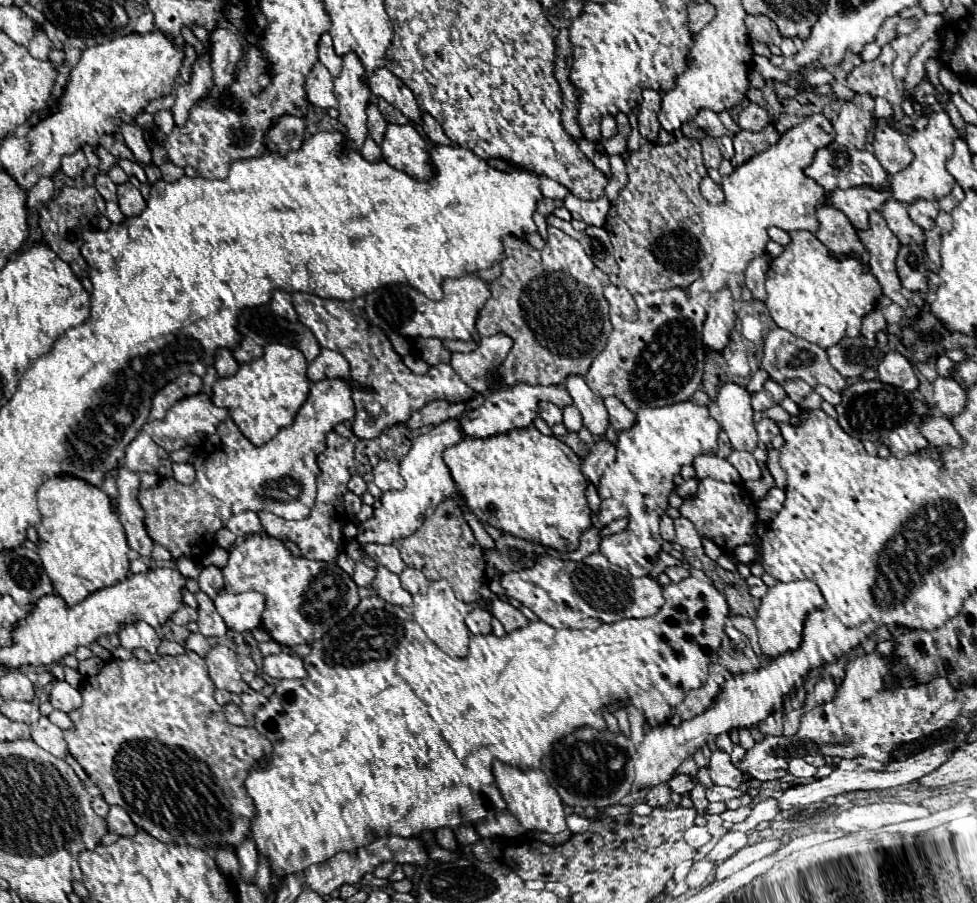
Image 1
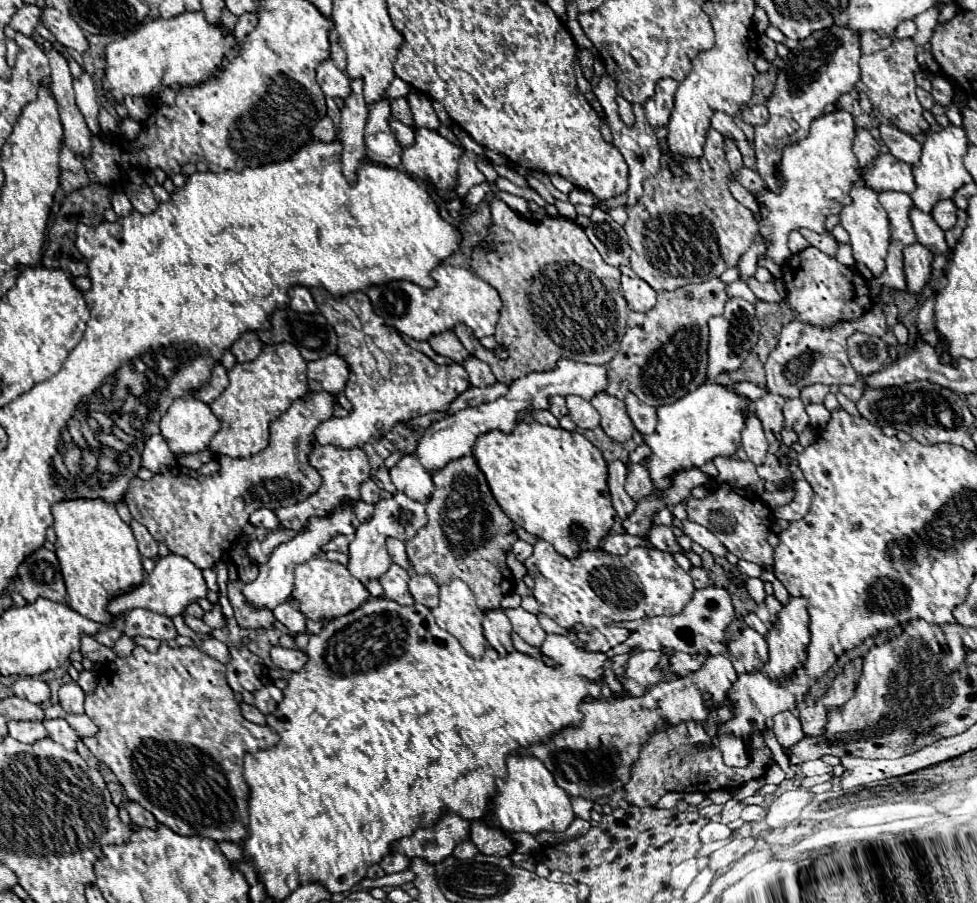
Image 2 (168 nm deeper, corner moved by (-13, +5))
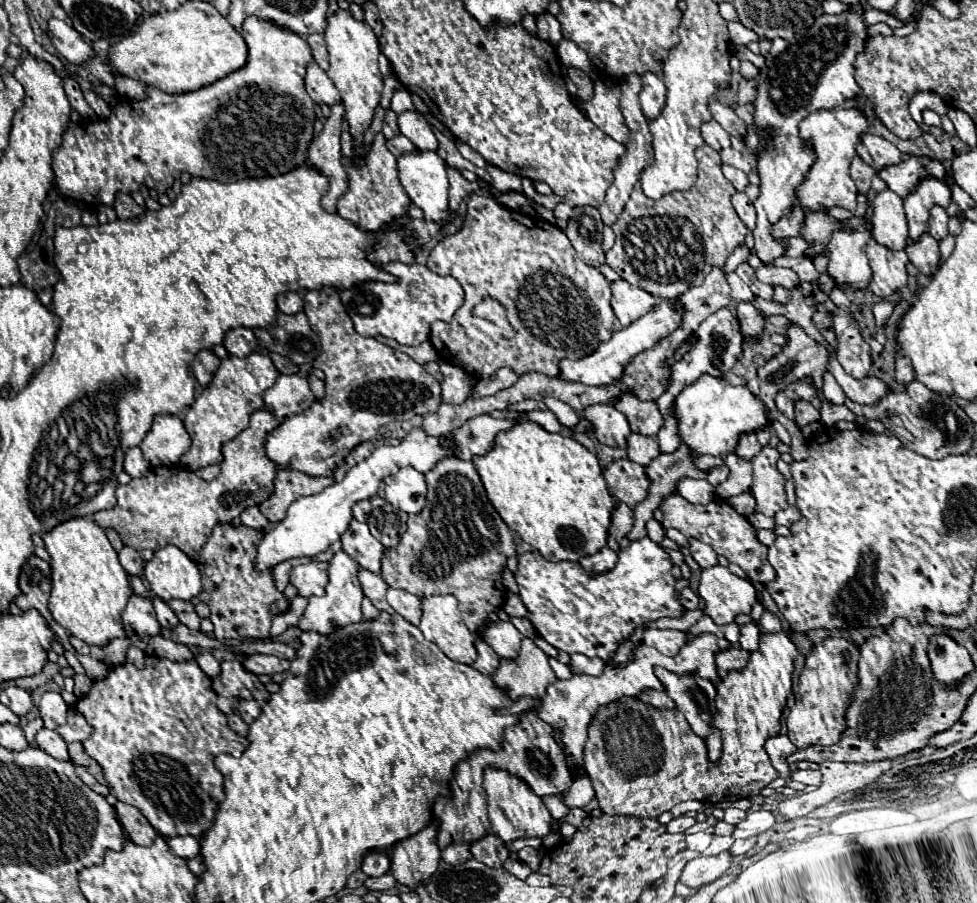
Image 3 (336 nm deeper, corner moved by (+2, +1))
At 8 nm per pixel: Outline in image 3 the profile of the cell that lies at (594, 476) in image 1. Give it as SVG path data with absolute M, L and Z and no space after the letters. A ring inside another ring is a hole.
M616 501L616 507L612 509L612 525L608 529L608 547L618 551L620 539L624 539L630 529L632 529L632 509Z

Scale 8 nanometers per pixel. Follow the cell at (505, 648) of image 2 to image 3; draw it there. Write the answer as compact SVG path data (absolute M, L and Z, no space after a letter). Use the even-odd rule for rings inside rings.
M480 635L480 643L478 643L478 659L472 663L472 667L476 667L478 671L484 671L484 673L494 673L496 667L498 667L498 655L496 651L486 643L486 639Z

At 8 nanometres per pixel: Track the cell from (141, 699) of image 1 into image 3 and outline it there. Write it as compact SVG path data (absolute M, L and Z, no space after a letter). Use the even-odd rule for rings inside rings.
M146 657L142 669L132 663L112 667L110 673L94 681L90 691L74 705L94 729L92 737L82 743L84 751L102 767L114 797L134 805L164 839L178 835L202 839L210 831L218 805L224 801L224 779L214 759L220 753L242 755L250 745L246 737L240 737L228 727L226 715L214 705L214 697L212 681L200 671L194 659L174 663L160 657Z

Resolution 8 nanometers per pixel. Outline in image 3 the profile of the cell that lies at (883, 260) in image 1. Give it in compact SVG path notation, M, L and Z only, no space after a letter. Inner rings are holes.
M890 189L880 191L872 201L872 237L876 243L888 249L904 249L908 237L906 215L902 207L902 199Z

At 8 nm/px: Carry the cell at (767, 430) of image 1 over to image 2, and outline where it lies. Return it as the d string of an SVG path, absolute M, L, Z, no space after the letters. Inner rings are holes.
M787 399L783 415L785 415L785 425L795 429L797 433L809 425L809 417L805 413L805 405L801 403L801 399Z

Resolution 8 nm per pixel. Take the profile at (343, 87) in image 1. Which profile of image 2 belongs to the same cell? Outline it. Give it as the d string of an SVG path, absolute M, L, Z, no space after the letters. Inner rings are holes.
M353 79L351 81L353 95L345 99L345 107L341 109L341 123L339 123L339 135L337 141L343 145L341 151L341 163L343 163L343 175L349 183L355 183L357 169L365 157L365 143L363 143L363 129L367 123L369 107L363 99L363 81Z

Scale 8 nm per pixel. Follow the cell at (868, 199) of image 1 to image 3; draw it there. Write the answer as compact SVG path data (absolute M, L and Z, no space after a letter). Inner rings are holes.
M850 217L844 221L844 229L836 229L828 243L830 263L828 275L840 283L848 283L852 289L866 289L872 269L866 259L866 245L872 239L872 231L864 217Z

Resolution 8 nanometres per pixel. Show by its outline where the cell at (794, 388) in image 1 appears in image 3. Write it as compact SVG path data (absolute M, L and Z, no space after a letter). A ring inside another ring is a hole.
M798 399L794 403L794 413L796 413L796 425L804 427L804 423L812 423L812 421L820 421L820 413L816 407L812 407L812 403Z

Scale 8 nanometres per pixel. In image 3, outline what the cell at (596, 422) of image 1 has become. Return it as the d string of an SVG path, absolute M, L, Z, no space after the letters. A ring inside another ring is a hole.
M590 405L582 411L582 417L592 425L596 439L610 447L626 447L626 437L630 435L628 421L612 405Z

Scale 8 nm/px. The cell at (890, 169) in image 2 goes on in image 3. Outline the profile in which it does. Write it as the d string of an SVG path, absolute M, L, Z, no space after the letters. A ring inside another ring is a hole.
M910 157L908 161L902 161L900 165L884 167L878 171L880 179L892 189L898 197L906 197L916 189L916 185L926 177L938 177L942 179L946 175L946 167L942 161L928 159L928 157Z

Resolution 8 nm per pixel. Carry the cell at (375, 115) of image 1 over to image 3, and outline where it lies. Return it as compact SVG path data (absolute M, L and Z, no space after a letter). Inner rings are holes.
M398 133L396 137L392 137L392 139L388 139L388 141L386 141L386 147L392 151L392 155L400 157L404 151L412 151L414 143L412 143L408 137L404 137L402 133Z

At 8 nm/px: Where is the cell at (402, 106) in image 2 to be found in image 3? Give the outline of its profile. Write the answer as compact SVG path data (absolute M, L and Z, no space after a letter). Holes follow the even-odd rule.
M392 109L386 111L384 115L384 125L382 125L382 133L386 135L386 139L392 139L392 135L398 133L398 123L396 123L396 113Z

